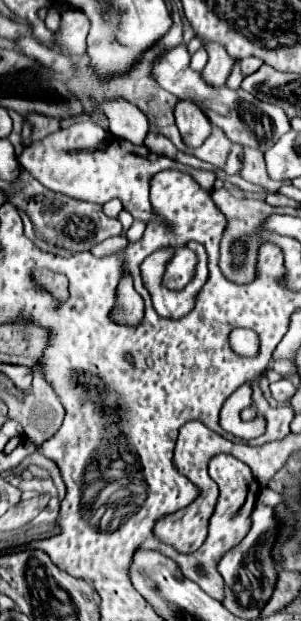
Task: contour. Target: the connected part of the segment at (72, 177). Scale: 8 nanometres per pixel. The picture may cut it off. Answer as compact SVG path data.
M113 139L111 143L107 143L105 149L83 151L83 153L77 153L77 151L61 153L61 151L55 151L53 147L47 147L43 141L33 141L17 155L17 161L23 171L31 173L39 183L49 187L51 191L100 205L117 197L123 201L123 207L135 219L141 219L145 223L153 215L149 182L155 173L165 171L165 169L179 169L191 175L205 191L211 191L213 181L215 181L213 171L193 169L189 165L183 165L169 157L153 153L145 145L133 145L131 141L125 141L125 139Z

